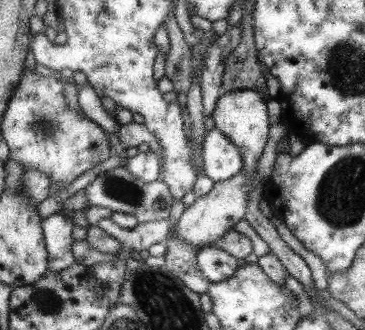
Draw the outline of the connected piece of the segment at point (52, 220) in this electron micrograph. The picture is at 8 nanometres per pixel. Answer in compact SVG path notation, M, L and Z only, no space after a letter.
M57 213L48 215L41 221L44 245L48 247L48 272L59 272L69 268L74 262L72 253L71 218Z

